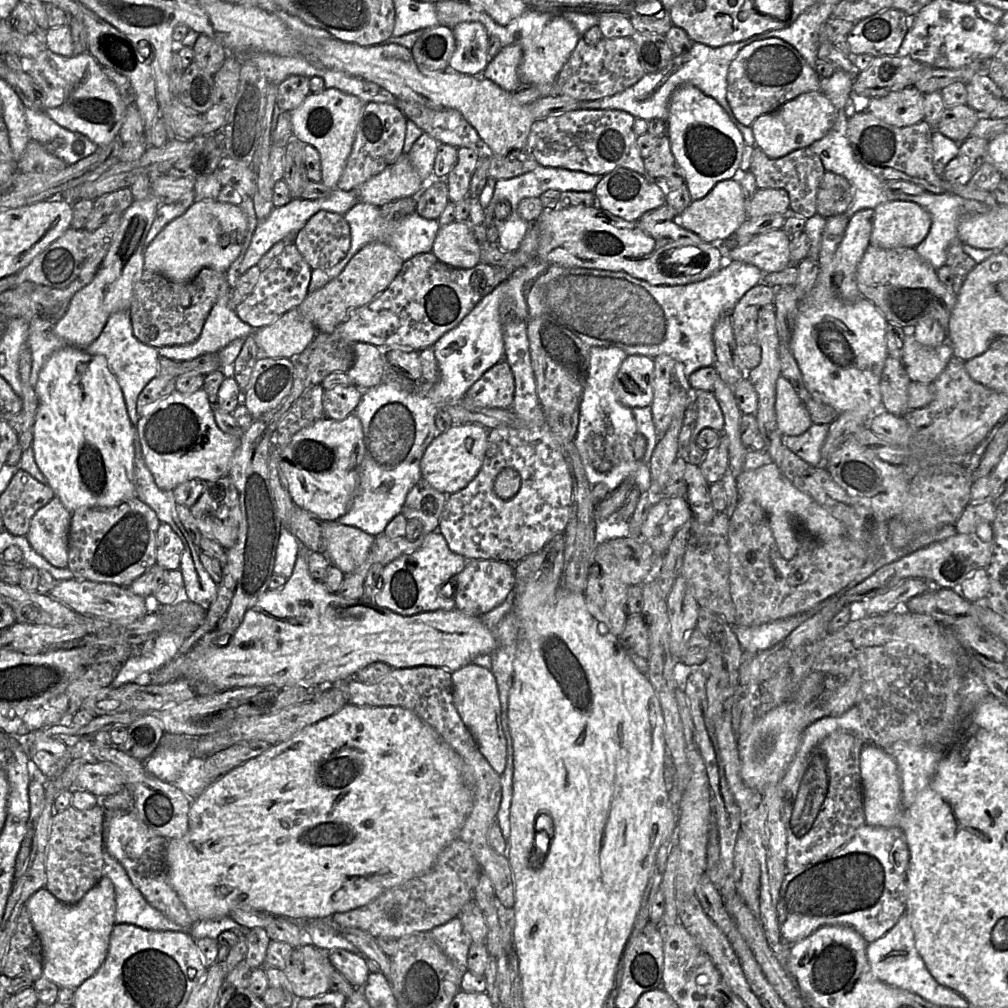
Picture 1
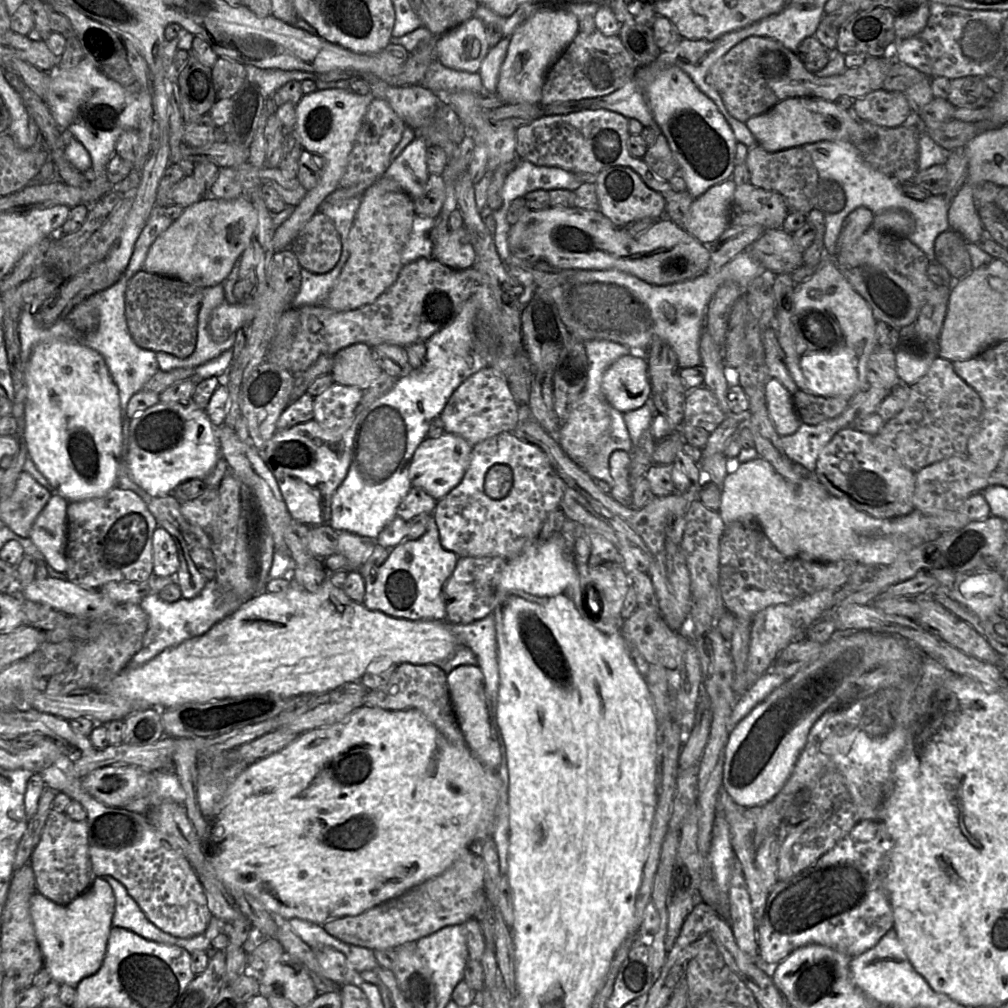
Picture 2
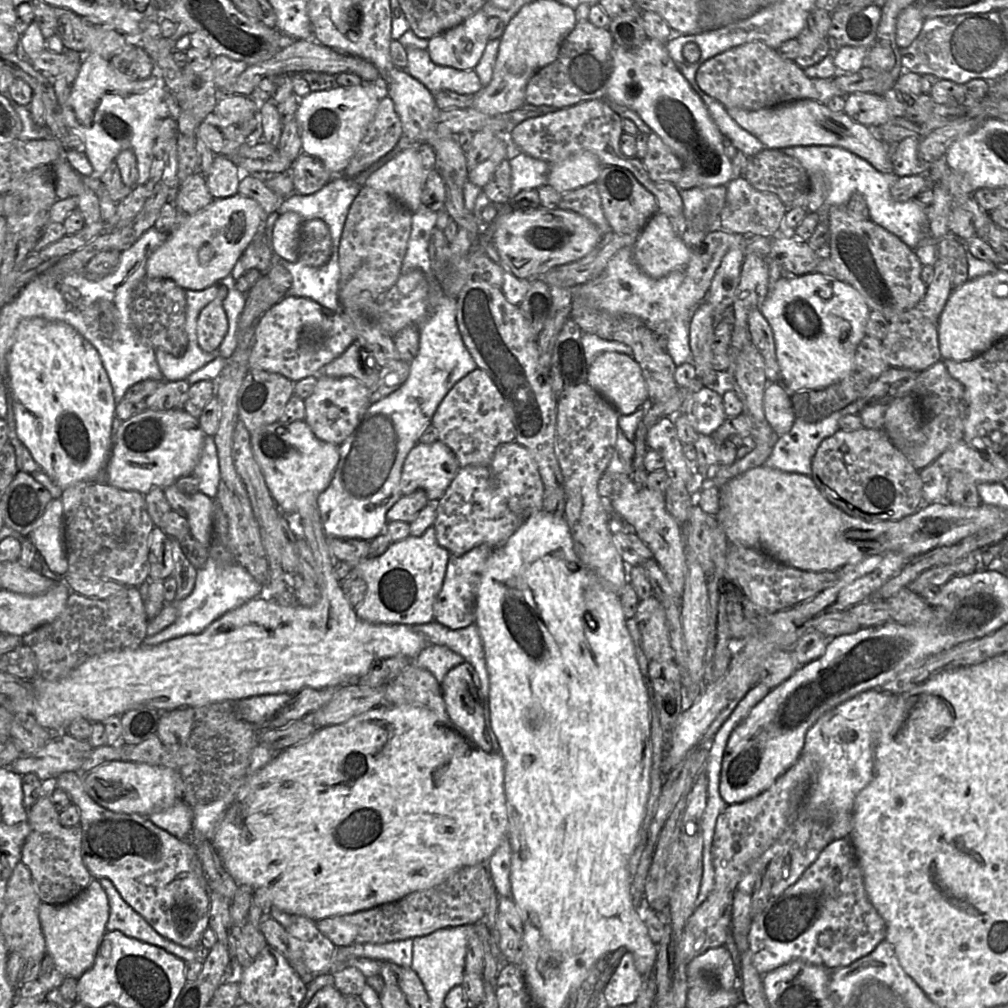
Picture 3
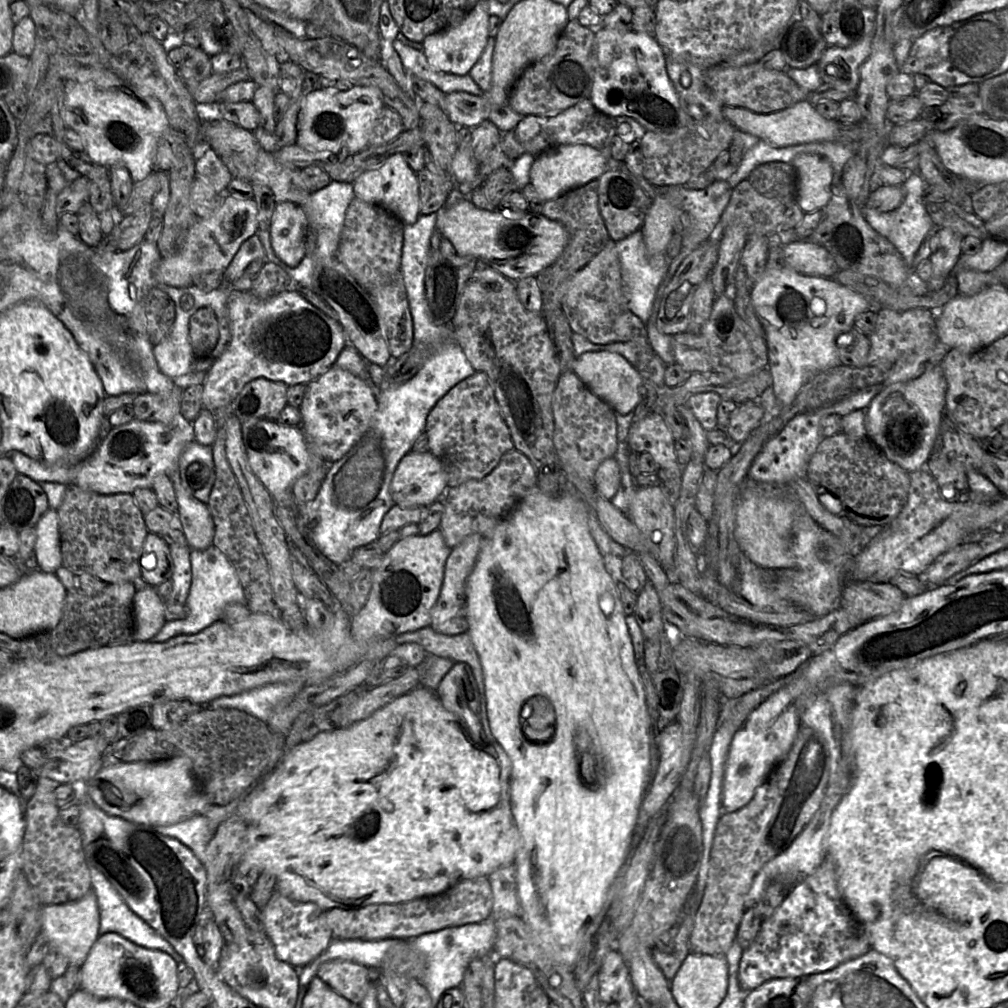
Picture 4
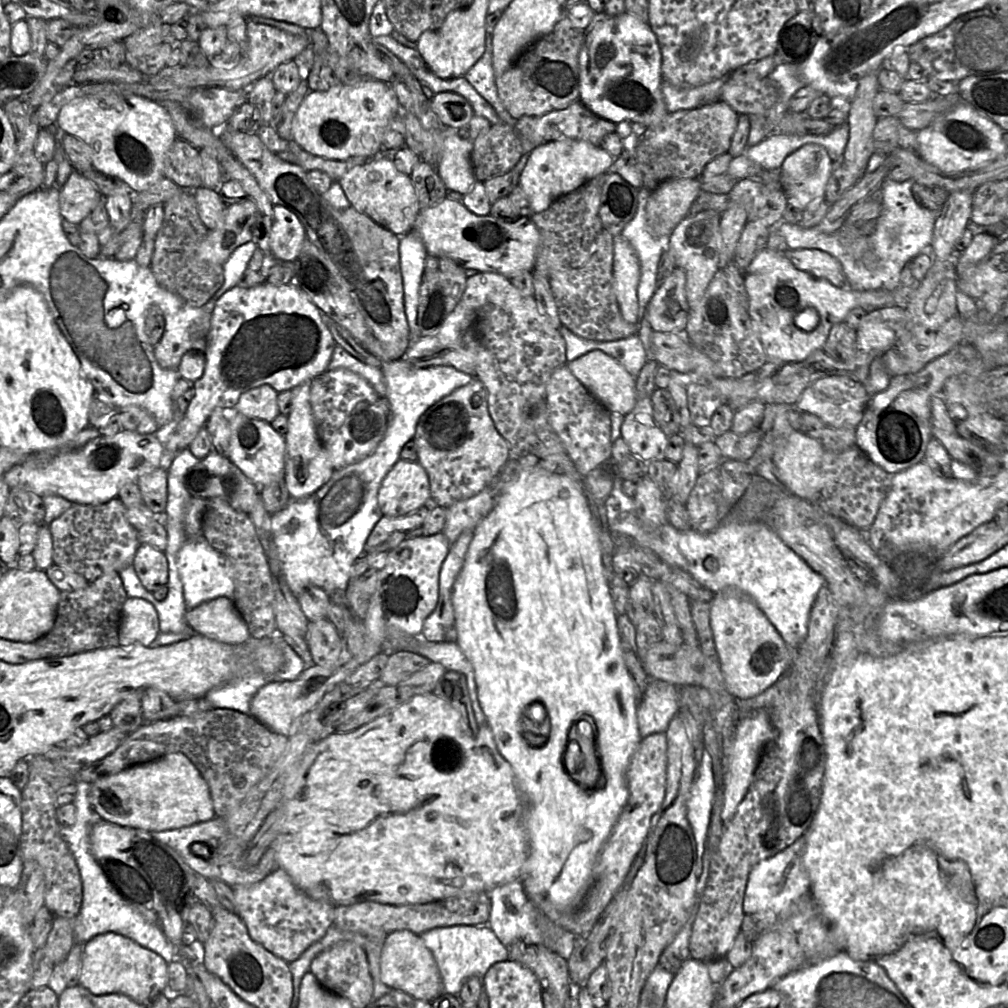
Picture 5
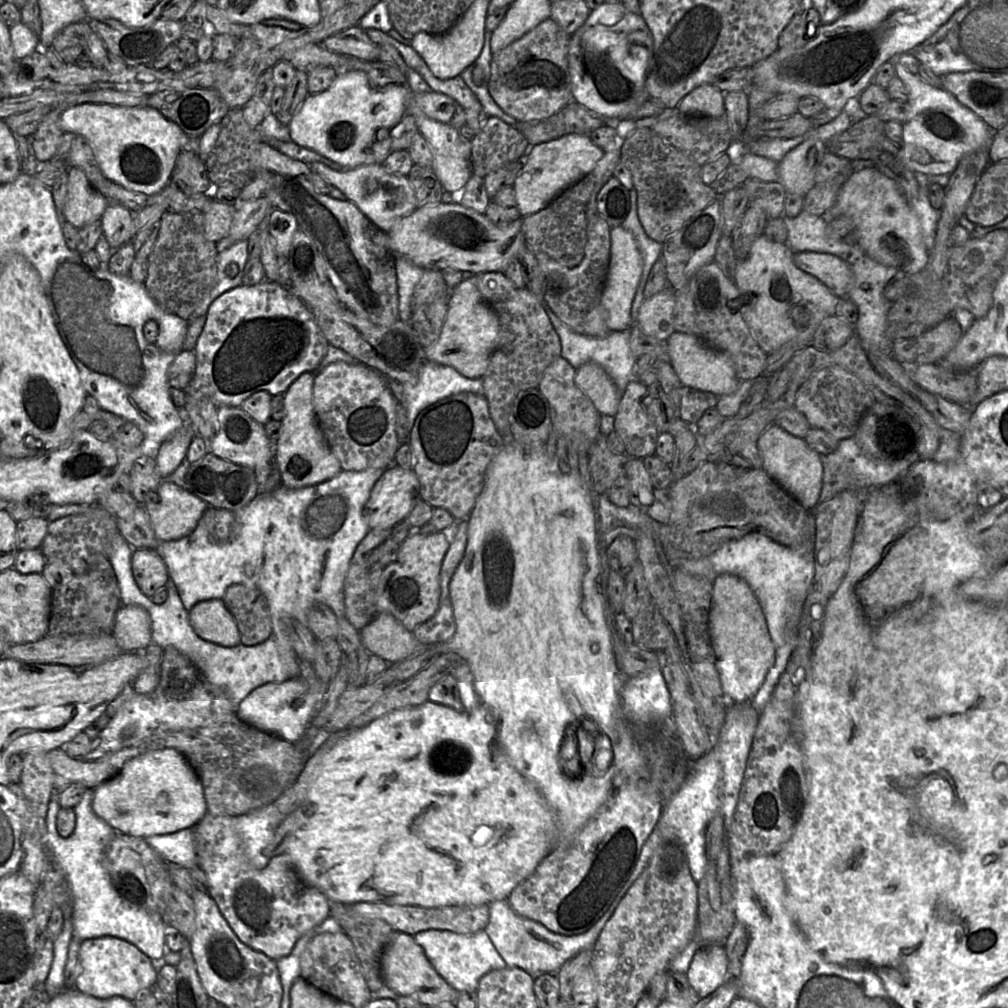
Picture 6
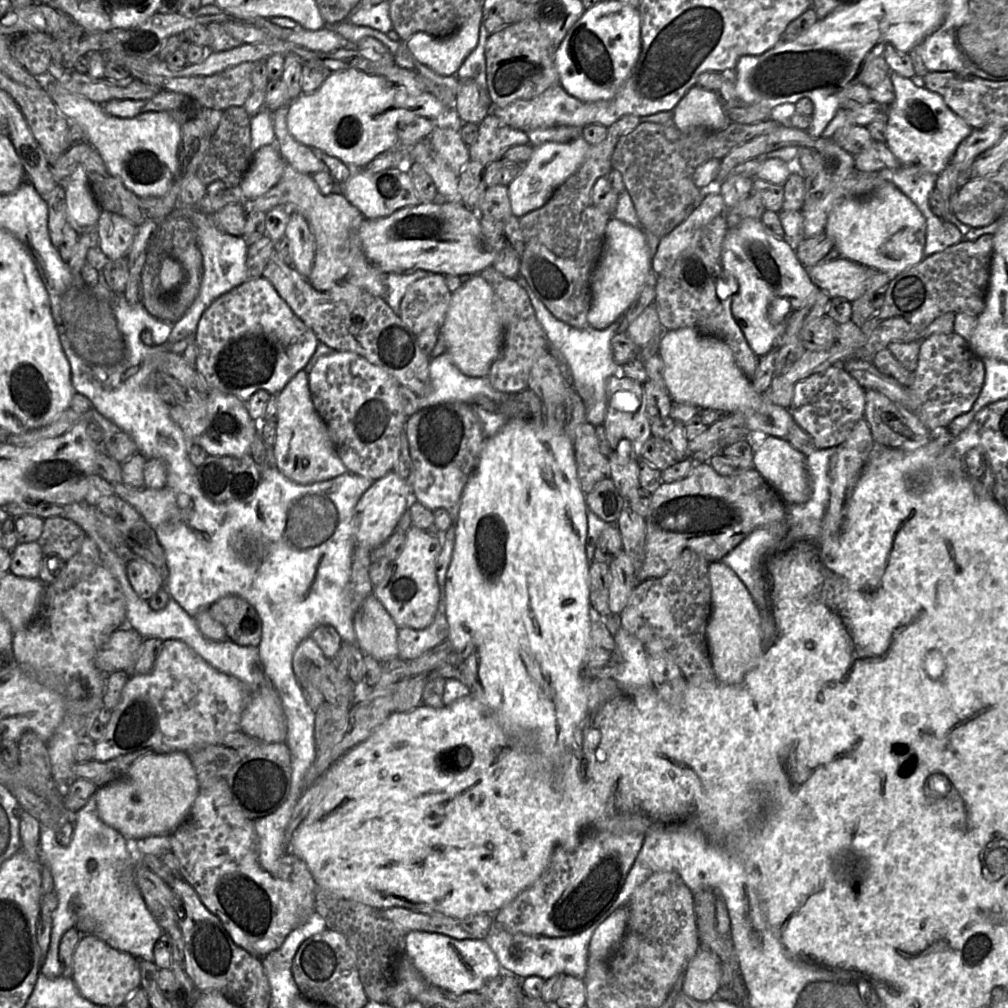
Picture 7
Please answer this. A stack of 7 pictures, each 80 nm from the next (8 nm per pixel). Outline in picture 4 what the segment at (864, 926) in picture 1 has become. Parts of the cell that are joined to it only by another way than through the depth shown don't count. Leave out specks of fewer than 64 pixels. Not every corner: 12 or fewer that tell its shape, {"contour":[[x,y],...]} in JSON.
{"contour":[[824,859],[742,952],[749,993],[870,950]]}

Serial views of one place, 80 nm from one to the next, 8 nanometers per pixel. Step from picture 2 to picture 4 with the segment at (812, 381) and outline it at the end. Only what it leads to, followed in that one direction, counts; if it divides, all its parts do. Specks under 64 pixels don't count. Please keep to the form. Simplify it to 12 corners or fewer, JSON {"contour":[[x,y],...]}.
{"contour":[[766,267],[750,299],[784,411],[883,307],[834,278]]}

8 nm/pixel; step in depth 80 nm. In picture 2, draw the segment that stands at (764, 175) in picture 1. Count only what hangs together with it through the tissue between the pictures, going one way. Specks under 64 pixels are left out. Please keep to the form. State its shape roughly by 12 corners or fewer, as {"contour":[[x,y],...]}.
{"contour":[[801,146],[751,147],[750,183],[781,194],[789,211],[816,206],[819,175]]}

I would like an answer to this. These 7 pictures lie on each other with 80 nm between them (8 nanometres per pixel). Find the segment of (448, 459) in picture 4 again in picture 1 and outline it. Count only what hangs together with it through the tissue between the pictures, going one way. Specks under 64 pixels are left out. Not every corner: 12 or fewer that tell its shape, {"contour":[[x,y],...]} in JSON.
{"contour":[[502,360],[465,393],[467,406],[511,409],[515,381]]}

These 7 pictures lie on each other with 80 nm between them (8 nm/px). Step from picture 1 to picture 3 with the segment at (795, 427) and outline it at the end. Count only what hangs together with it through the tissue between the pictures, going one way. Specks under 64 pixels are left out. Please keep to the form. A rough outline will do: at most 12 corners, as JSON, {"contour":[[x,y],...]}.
{"contour":[[768,382],[763,402],[766,419],[779,436],[796,419],[791,394]]}

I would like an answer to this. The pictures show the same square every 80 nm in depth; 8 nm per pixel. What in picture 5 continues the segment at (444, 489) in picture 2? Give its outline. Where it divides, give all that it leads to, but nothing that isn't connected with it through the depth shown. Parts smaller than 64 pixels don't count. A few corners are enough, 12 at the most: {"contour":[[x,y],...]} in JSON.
{"contour":[[398,460],[377,495],[382,516],[431,505],[427,472]]}

